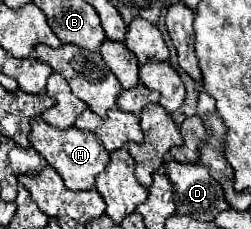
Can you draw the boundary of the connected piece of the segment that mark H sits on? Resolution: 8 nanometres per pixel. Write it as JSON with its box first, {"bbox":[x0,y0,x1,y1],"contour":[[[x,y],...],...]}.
{"bbox":[30,118,110,190],"contour":[[[34,118],[34,122],[30,122],[30,126],[32,126],[32,132],[30,132],[32,146],[62,176],[66,188],[70,188],[70,190],[92,190],[94,178],[106,168],[108,158],[110,158],[110,154],[100,144],[98,136],[92,132],[78,130],[74,126],[66,128],[66,130],[58,130],[58,128],[42,122],[42,118]]]}

